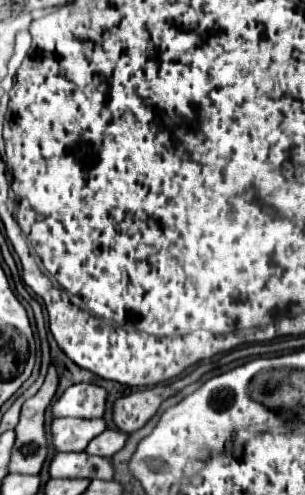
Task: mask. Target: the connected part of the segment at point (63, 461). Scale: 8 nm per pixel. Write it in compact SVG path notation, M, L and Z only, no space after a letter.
M57 453L49 463L53 479L111 479L111 463L105 457L87 453Z

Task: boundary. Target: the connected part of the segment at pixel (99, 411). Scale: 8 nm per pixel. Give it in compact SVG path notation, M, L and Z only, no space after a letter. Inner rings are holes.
M77 383L67 387L59 394L59 399L49 407L45 414L47 440L51 440L50 424L53 417L79 417L79 419L99 419L105 413L107 391L93 383Z

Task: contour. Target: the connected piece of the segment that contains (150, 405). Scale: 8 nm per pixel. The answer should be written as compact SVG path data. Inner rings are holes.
M155 385L143 391L119 397L113 403L113 423L123 433L133 433L141 429L159 409L161 401L175 395L175 385Z

